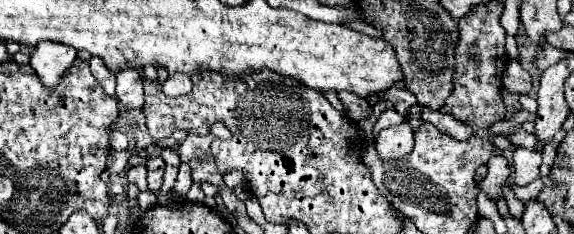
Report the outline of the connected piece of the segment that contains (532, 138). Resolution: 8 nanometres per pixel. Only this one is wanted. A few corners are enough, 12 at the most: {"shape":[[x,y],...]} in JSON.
{"shape":[[523,129],[507,137],[516,147],[538,149],[538,139]]}

